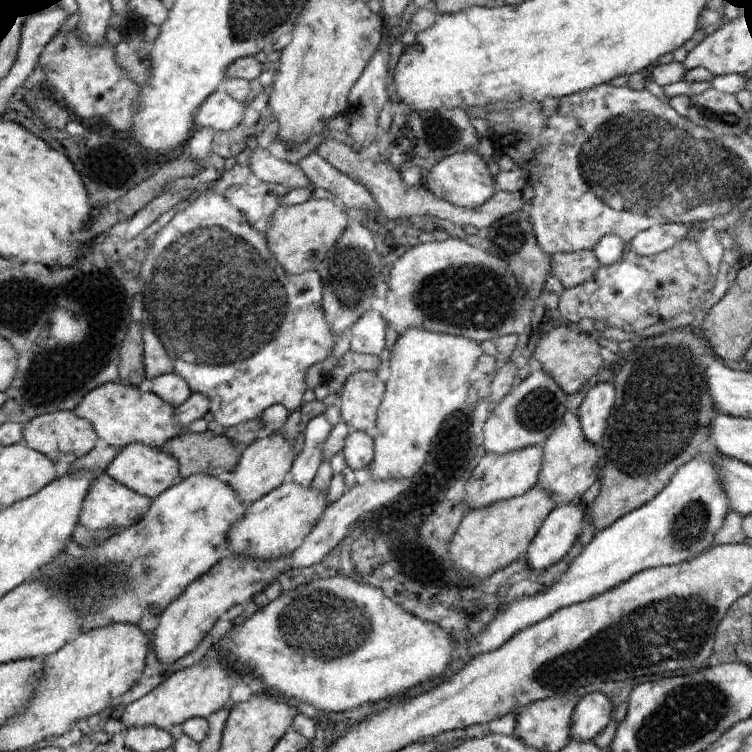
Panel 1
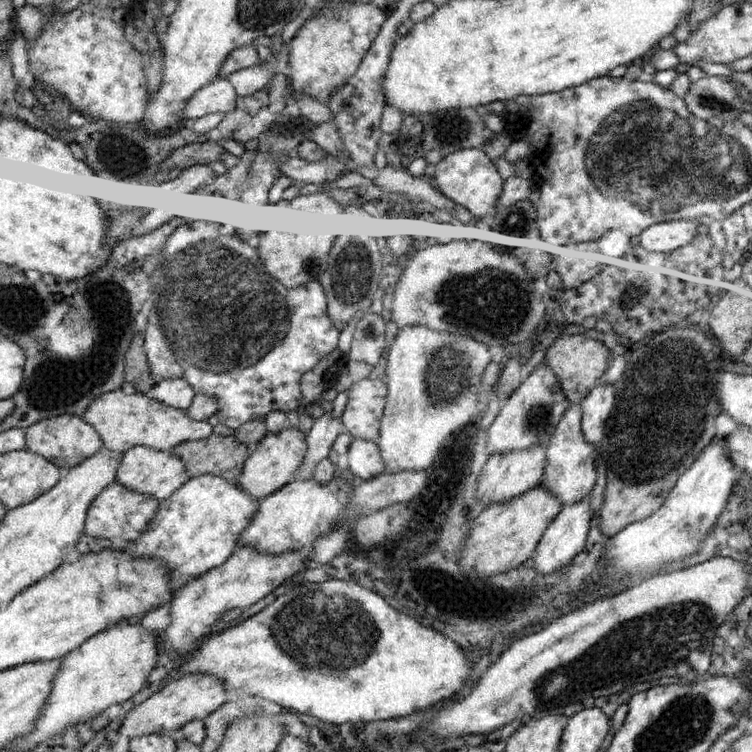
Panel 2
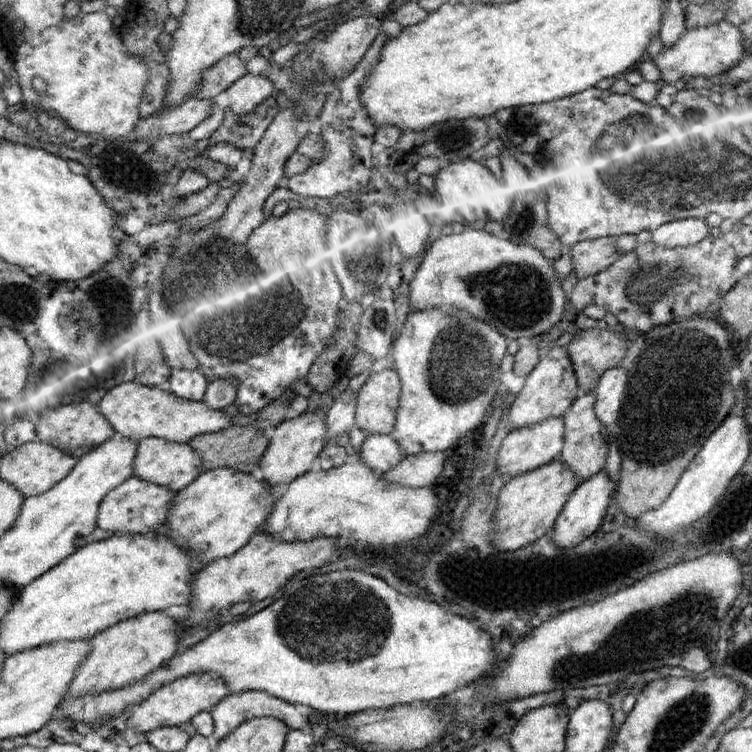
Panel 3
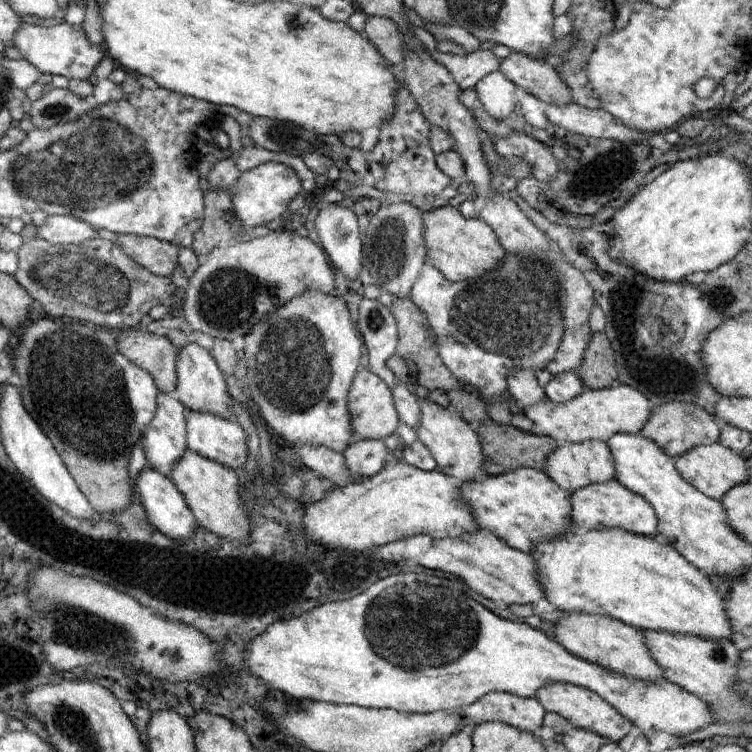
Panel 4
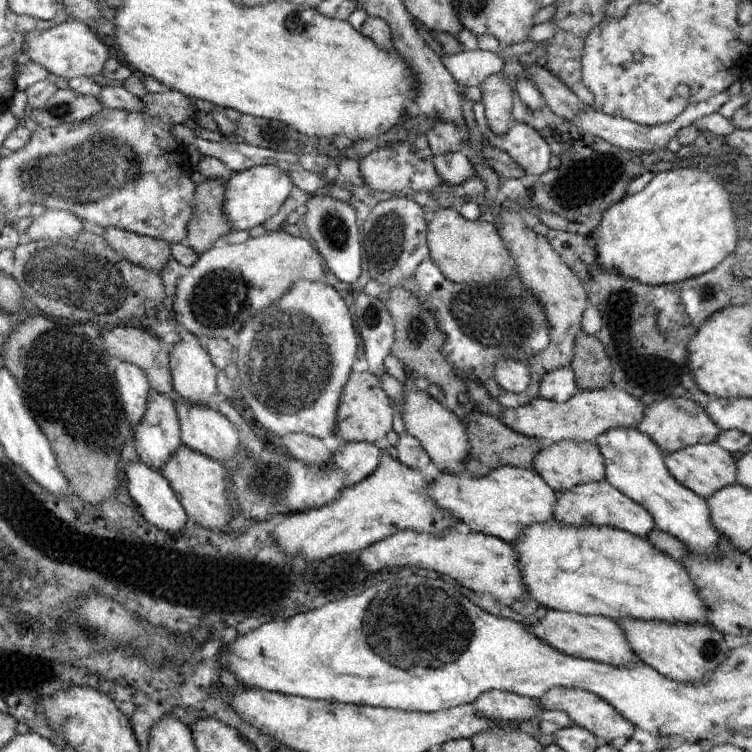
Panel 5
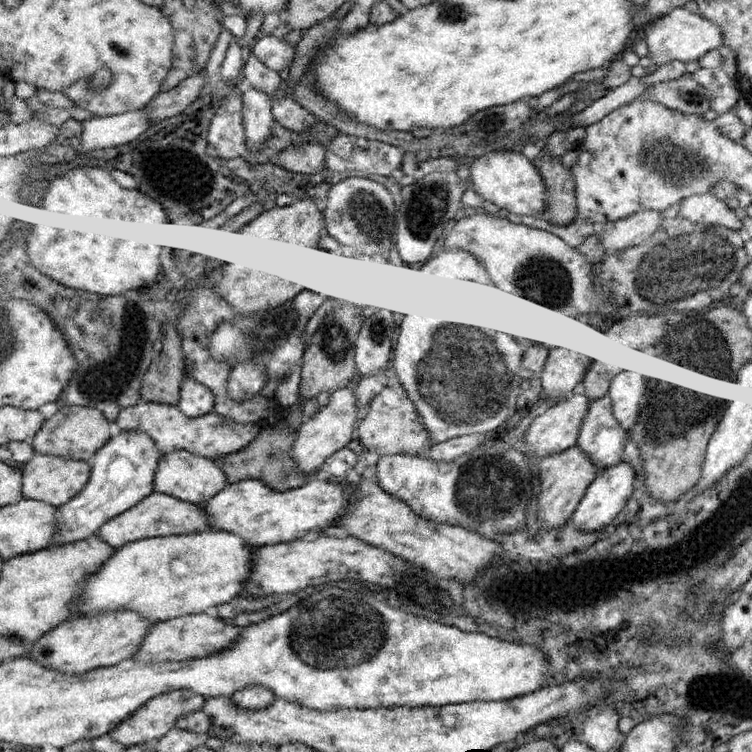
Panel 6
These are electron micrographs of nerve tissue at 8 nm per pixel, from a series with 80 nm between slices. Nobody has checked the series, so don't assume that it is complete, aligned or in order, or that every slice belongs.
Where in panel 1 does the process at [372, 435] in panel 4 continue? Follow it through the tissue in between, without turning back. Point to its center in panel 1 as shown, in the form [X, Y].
[361, 398]

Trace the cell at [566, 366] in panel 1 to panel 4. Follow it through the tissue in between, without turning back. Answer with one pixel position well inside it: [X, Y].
[153, 353]

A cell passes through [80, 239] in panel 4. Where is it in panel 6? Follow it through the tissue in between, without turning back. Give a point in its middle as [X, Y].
[706, 209]

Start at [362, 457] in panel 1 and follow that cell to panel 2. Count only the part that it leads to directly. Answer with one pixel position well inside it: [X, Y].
[366, 461]

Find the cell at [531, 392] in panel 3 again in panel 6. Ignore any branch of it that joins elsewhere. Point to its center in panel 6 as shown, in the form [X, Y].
[565, 368]

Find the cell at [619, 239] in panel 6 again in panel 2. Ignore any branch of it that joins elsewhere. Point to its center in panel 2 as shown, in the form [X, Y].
[577, 267]

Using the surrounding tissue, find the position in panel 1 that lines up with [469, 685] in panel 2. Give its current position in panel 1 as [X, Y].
[473, 668]

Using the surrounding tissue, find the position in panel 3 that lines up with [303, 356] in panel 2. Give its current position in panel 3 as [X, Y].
[311, 346]

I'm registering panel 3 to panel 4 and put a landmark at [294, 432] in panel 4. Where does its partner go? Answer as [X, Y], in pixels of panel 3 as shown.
[463, 430]

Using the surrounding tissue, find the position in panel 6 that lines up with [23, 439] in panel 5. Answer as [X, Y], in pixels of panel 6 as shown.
[726, 445]

